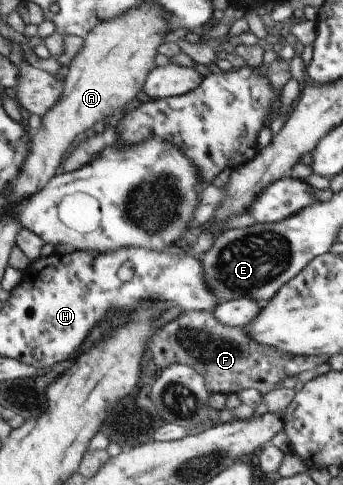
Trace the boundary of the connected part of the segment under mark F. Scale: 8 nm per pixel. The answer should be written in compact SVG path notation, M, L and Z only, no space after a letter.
M196 310L182 311L176 319L162 326L162 329L156 333L156 337L152 337L152 353L154 353L156 365L162 371L172 364L189 365L206 379L206 385L210 393L228 394L233 398L244 389L256 389L260 394L274 391L286 379L290 379L294 375L300 375L308 369L314 369L326 360L325 356L294 356L292 353L284 353L284 351L278 351L278 349L268 347L268 345L260 345L258 341L248 337L248 331L244 327L224 325L216 319L216 313Z

